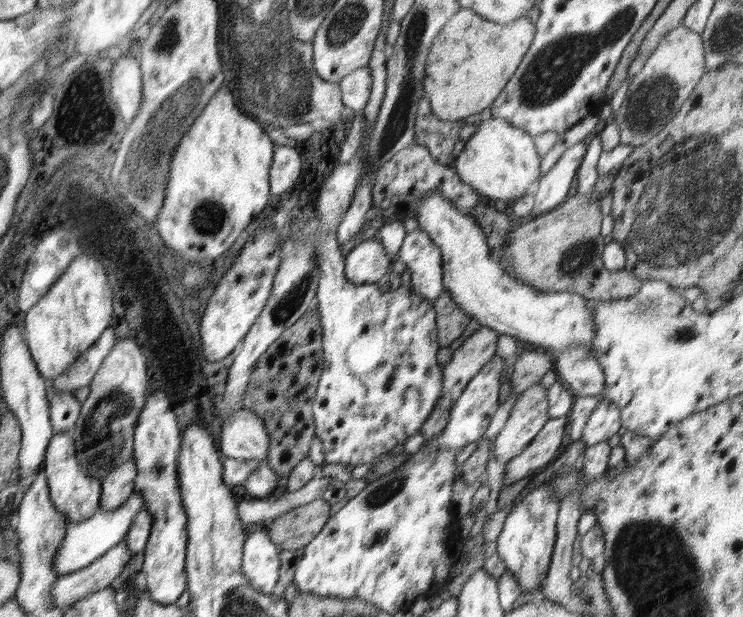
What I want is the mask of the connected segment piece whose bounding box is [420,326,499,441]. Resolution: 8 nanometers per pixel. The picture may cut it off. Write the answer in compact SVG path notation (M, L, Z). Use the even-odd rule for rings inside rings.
M480 327L472 335L470 335L461 346L453 351L453 357L451 361L443 367L442 378L443 387L439 401L436 403L435 409L432 411L428 420L422 425L420 430L422 436L426 441L432 440L439 436L444 430L444 427L448 424L450 411L456 399L463 393L464 387L470 382L476 373L482 370L482 367L492 360L497 349L497 340L499 333L488 327Z

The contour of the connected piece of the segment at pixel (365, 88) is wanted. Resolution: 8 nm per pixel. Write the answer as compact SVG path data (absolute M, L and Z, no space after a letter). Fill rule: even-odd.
M364 66L344 77L339 82L341 101L354 113L362 112L371 93L372 73Z

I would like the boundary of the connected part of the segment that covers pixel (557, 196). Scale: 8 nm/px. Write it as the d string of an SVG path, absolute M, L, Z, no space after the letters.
M586 141L574 144L562 153L556 164L544 176L539 178L531 214L540 217L544 213L550 213L551 210L558 208L566 200L566 196L572 188L574 176L582 164L586 148Z

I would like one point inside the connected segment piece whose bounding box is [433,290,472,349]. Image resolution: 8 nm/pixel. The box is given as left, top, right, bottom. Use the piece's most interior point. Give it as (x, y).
(451, 321)

